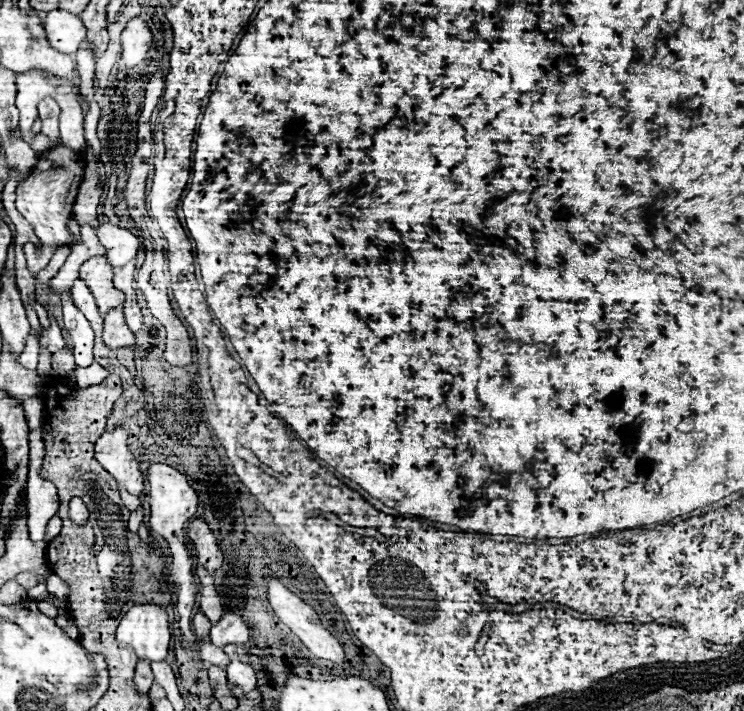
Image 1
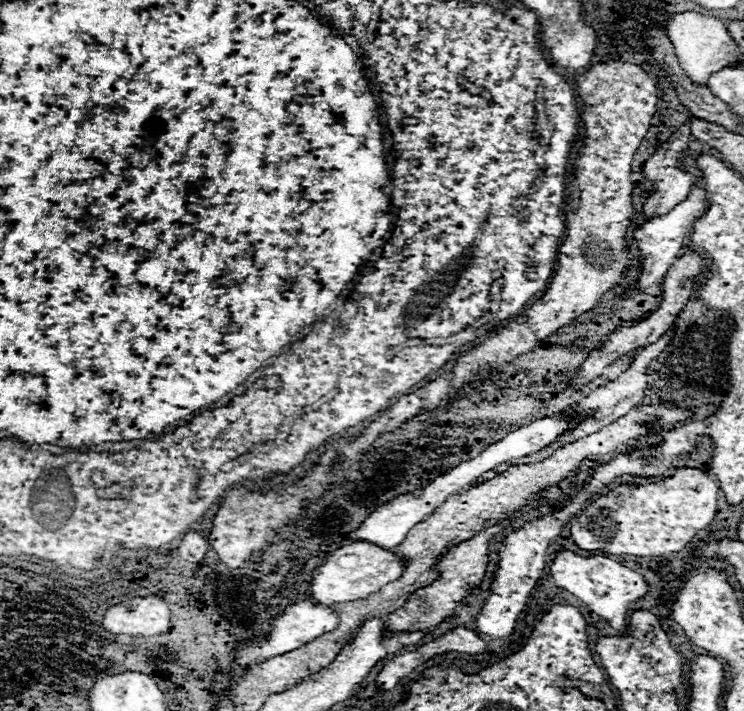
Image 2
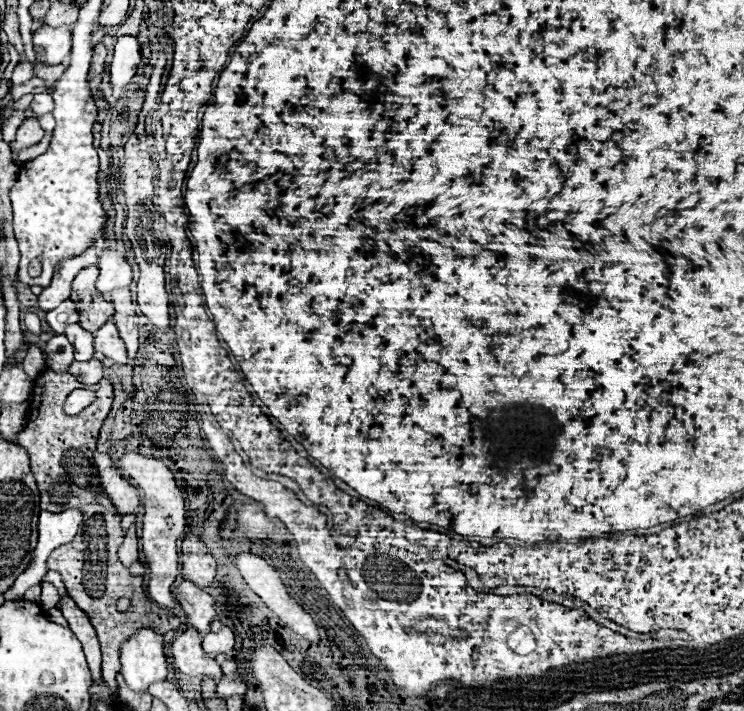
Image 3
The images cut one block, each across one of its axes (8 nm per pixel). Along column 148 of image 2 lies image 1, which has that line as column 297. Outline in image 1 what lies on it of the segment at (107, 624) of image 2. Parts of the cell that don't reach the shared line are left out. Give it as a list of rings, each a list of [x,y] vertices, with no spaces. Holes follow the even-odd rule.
[[[268,578],[268,600],[270,600],[270,606],[272,606],[274,614],[306,644],[306,648],[308,648],[316,658],[330,660],[330,662],[334,662],[334,664],[344,664],[346,656],[344,656],[342,644],[322,626],[320,616],[312,610],[312,606],[308,606],[308,604],[306,604],[304,600],[300,600],[296,594],[292,594],[290,590],[286,590],[276,578]]]

